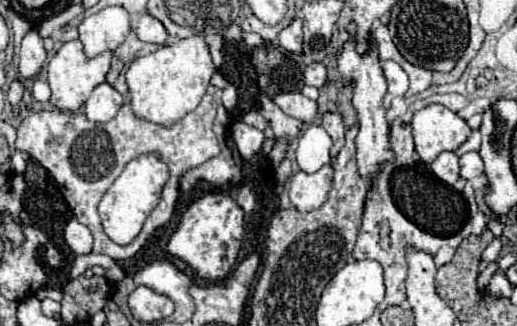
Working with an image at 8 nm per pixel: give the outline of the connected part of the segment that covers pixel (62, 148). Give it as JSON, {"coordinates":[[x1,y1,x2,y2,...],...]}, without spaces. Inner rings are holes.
{"coordinates":[[209,94,203,96,203,100,193,112,189,112,181,122,177,122,171,128,147,122,143,118,135,118,131,102,125,102,119,114,107,124,91,124,83,114,51,108,51,110,31,112,27,118,23,118,21,126,17,128,17,148,29,154,33,160,37,160,55,178,75,218,91,230,95,238,93,252,107,254,113,260,127,260,143,248,147,238,157,228,165,226,171,220,179,198,179,182,177,182,179,176,187,168,195,168,205,160,213,158,215,154,219,154,219,144,213,134,213,120,215,120,215,102],[143,152,159,152,161,158,169,164,171,178,163,188,159,206,147,218,141,234,129,246,117,246,103,234,103,226,97,214,97,204,105,194,105,190,121,174,125,164]]}

